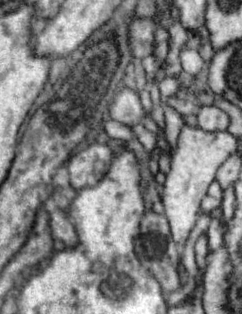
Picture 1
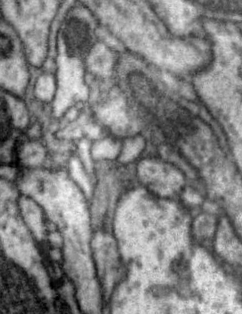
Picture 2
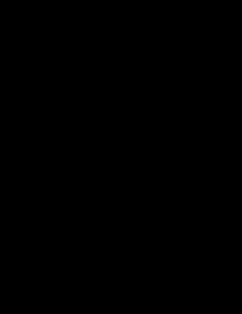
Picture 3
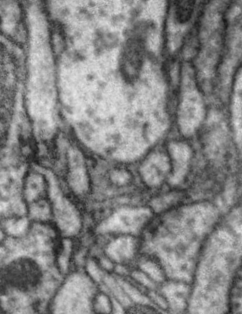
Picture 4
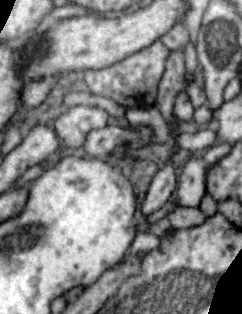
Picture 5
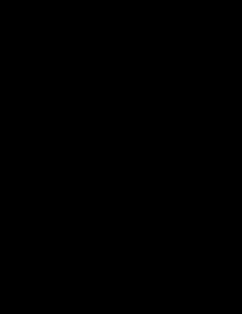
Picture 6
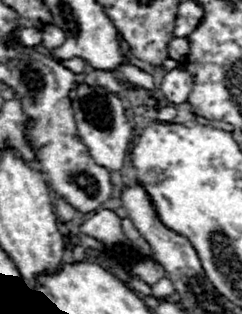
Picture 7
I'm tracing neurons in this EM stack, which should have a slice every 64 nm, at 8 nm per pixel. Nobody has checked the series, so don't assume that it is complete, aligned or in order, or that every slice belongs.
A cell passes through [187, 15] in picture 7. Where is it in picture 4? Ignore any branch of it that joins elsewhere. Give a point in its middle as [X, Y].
[19, 225]

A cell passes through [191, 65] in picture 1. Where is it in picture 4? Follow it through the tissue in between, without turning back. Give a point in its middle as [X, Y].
[102, 306]

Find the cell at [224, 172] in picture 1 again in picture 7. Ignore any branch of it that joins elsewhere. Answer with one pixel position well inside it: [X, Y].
[177, 85]

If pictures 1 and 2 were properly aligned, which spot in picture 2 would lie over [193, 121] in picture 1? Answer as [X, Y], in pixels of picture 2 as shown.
[50, 151]

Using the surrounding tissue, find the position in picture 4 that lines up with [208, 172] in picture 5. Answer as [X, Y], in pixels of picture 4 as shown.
[58, 229]

